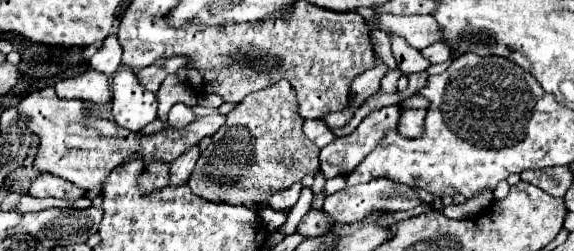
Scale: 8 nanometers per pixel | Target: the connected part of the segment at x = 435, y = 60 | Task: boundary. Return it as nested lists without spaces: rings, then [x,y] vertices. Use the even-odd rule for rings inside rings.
[[[439,42],[426,47],[421,53],[431,64],[438,64],[449,59],[450,48],[446,44]]]

